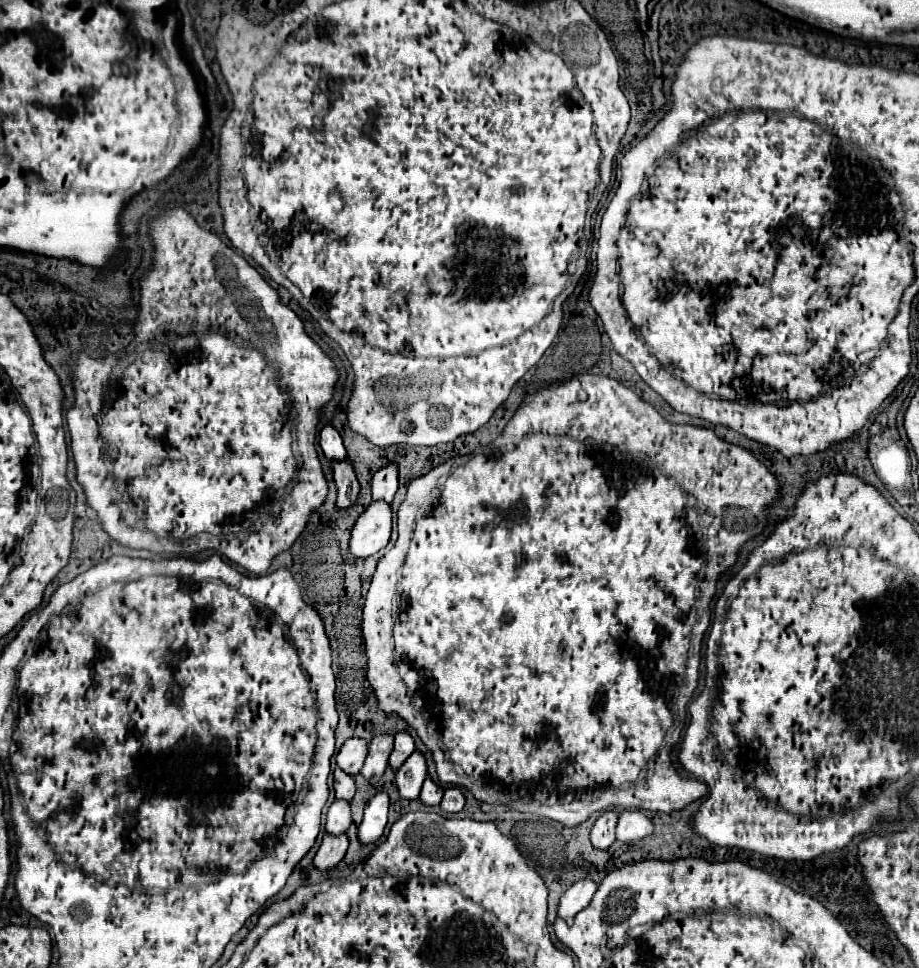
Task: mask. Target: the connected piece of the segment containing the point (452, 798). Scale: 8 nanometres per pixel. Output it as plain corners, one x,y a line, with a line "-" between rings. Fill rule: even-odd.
451,787
451,789
445,791
443,801
441,801
439,807
441,807
443,811
447,811
447,813
459,813
459,811
463,809
463,805
465,805
463,793
461,793
457,787

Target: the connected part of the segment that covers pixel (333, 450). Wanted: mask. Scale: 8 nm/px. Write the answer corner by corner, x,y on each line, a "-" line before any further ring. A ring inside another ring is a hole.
331,425
323,427
323,431
321,431
321,449
329,461
345,461
347,459
347,451
343,447
341,435

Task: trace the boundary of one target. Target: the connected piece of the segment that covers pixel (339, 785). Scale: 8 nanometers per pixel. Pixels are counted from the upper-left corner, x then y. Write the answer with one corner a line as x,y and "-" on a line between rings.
335,769
333,789
335,789
335,799
351,801
355,795
355,779
351,779
351,775
343,775
343,771

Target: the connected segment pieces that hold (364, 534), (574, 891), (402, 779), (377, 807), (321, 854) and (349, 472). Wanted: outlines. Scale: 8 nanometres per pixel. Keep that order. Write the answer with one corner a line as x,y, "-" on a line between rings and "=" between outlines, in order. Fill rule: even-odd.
371,503
357,519
349,551
355,559
367,559
387,547
391,537
391,507
387,503
=
581,879
573,883
559,899
559,909
557,909
559,917
573,919
581,909
585,909
591,903
595,891
597,891
597,883
591,879
=
415,751
407,763
397,771
397,787
399,787
399,795
407,801
413,801
419,797
423,781
427,777
427,763
425,757
=
377,793
365,807
365,817
359,823
359,843
373,845
381,839
383,829
387,825
387,811
389,811
389,797
385,793
=
325,835
323,837
323,843
319,847
319,851
315,853
313,857
313,865
321,871
329,871
333,869
343,857
345,857
345,851
347,851
347,835
=
331,463
333,465
333,477
337,485
337,507
347,509
357,501
359,495
359,483
353,471
353,465
347,463

